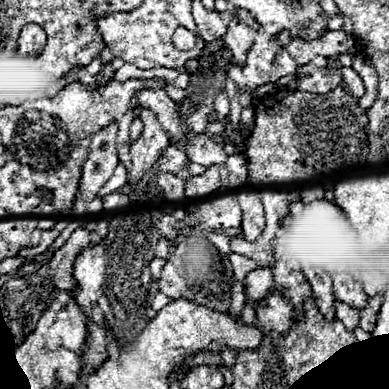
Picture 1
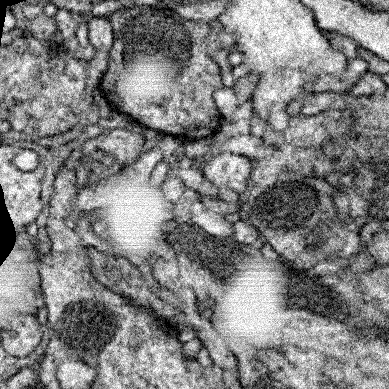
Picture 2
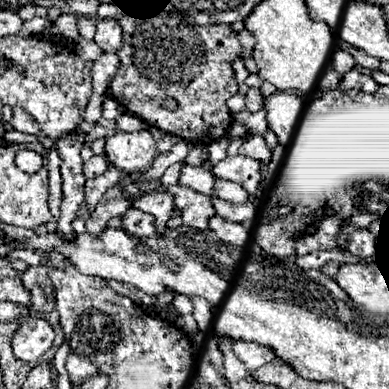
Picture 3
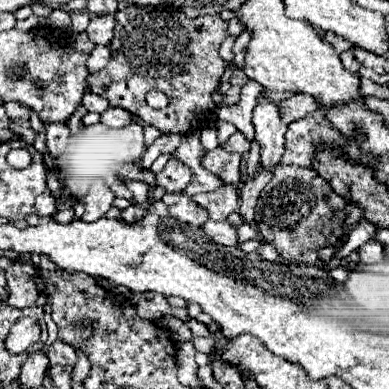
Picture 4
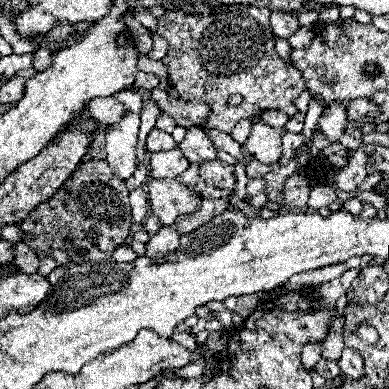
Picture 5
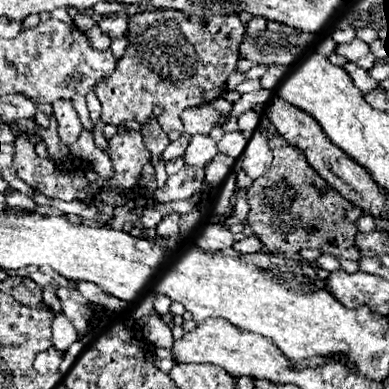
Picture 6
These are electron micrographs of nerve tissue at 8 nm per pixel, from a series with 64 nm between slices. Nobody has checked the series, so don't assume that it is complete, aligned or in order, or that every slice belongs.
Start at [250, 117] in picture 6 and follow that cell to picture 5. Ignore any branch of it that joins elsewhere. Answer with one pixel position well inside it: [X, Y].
[132, 102]

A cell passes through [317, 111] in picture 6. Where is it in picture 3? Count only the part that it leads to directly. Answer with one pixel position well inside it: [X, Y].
[302, 56]

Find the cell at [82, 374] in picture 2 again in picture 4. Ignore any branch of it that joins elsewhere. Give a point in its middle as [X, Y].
[60, 354]

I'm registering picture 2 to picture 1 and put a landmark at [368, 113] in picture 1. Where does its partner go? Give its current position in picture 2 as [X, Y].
[140, 2]

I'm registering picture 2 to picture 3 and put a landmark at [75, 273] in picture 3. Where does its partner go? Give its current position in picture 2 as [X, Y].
[64, 269]

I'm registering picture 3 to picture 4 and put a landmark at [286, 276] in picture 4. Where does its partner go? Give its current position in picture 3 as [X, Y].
[269, 270]

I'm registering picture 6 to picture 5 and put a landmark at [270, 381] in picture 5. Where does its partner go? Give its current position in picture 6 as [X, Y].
[109, 373]

